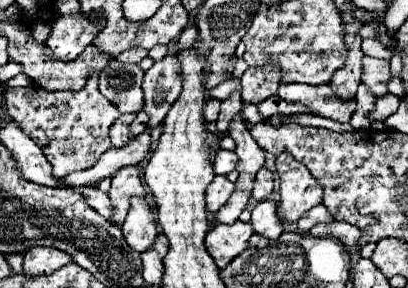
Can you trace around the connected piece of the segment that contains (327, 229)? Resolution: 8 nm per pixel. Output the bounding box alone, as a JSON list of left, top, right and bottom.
[310,222,360,248]

